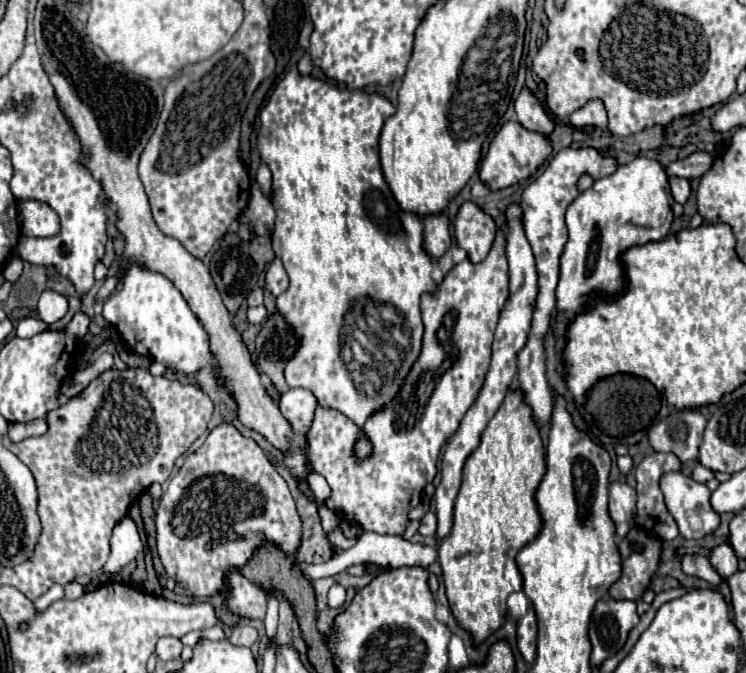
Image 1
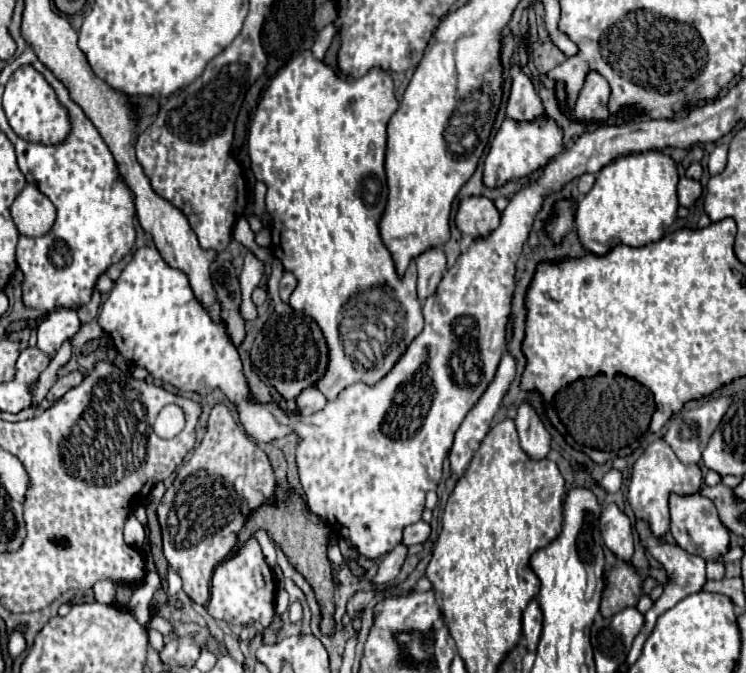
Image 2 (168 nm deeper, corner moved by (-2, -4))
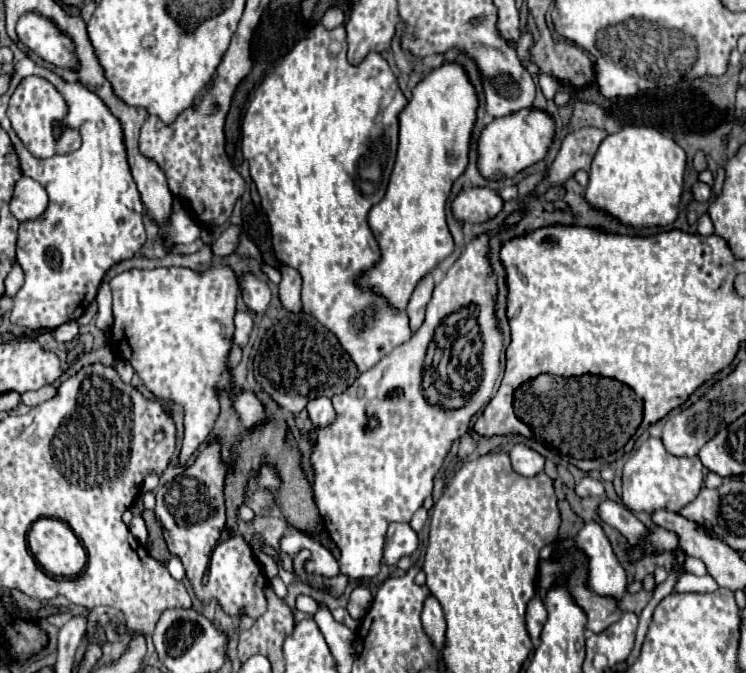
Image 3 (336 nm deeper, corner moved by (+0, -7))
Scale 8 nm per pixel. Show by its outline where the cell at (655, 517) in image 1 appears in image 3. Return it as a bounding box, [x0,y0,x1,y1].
[621,438,703,512]

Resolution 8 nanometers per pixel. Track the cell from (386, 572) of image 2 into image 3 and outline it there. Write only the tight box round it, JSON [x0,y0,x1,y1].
[347,586,371,620]

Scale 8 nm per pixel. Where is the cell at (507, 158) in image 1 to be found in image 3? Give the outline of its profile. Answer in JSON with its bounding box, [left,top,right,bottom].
[477,108,555,180]

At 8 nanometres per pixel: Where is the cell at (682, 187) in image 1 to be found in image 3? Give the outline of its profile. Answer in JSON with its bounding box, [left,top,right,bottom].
[693,182,711,202]

